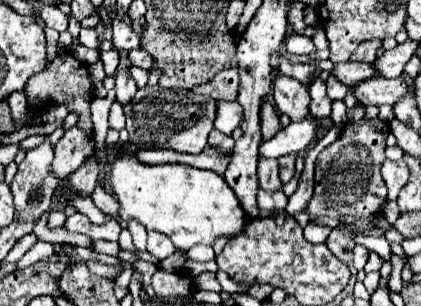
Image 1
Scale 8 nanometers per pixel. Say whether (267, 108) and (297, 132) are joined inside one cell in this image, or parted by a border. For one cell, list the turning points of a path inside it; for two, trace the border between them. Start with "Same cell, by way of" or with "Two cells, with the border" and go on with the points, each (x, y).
Two cells, with the border (263, 140), (271, 139), (278, 131), (280, 131), (281, 128)

